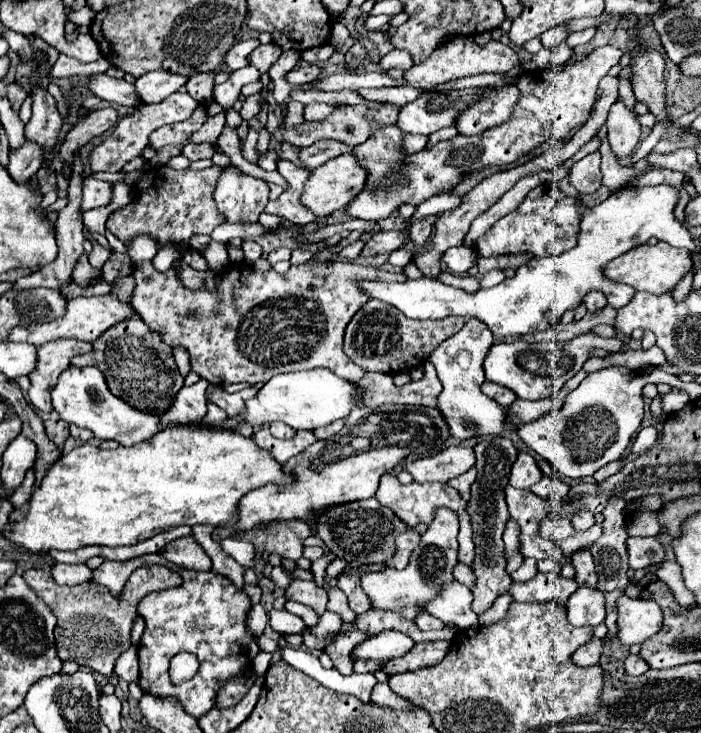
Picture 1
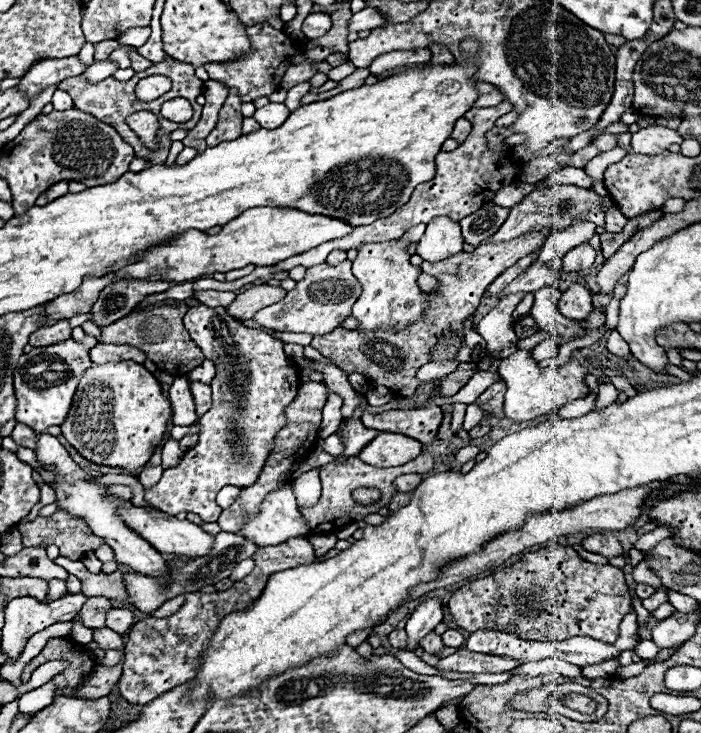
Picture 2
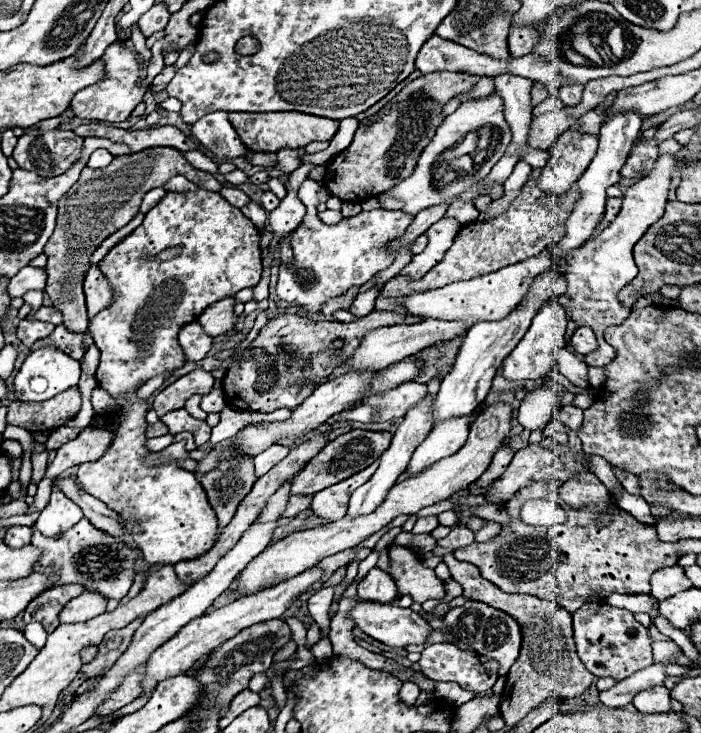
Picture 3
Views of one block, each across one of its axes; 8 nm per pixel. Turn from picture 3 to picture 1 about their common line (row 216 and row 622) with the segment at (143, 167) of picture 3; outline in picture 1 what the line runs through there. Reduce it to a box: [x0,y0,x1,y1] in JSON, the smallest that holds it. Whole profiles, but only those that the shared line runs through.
[24,566,180,677]

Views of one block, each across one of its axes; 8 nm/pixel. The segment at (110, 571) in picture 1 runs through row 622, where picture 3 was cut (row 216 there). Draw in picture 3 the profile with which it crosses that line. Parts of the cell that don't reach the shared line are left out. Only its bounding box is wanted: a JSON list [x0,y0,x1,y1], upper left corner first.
[90,192,260,396]

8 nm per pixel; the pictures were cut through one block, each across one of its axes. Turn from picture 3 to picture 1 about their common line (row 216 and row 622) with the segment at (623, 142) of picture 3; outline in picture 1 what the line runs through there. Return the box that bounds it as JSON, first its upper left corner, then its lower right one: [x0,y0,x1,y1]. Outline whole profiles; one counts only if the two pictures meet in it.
[566,588,604,626]

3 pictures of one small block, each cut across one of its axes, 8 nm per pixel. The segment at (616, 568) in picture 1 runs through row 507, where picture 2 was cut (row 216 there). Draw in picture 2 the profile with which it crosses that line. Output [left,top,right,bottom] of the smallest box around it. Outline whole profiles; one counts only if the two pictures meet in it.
[606,210,628,234]

